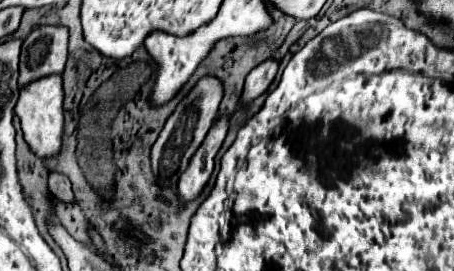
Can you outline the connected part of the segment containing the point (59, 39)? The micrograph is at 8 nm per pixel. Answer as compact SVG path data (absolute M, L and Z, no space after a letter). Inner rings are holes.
M41 26L33 30L21 48L19 60L19 86L27 86L51 74L61 74L67 60L67 38L65 26Z

